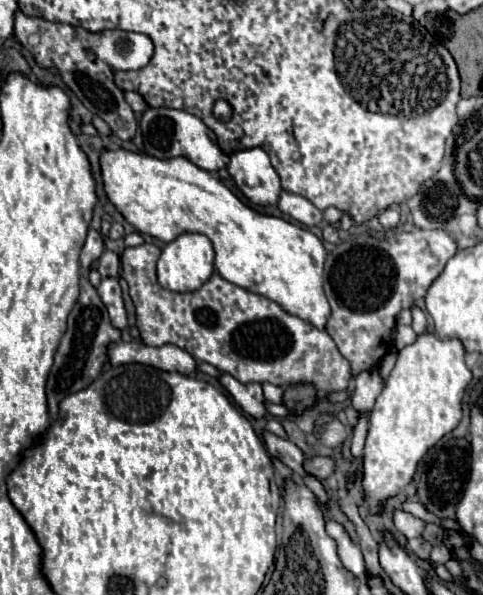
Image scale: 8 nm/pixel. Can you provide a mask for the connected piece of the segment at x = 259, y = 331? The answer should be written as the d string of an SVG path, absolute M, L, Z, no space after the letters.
M141 244L137 248L125 248L121 258L123 278L129 284L129 294L137 312L137 328L141 332L141 340L147 346L163 346L163 344L175 344L183 350L187 350L195 360L209 362L221 372L227 372L235 376L241 384L249 382L269 382L275 386L293 386L293 384L313 384L317 392L341 392L349 386L353 380L353 372L349 362L341 358L341 352L337 350L337 344L333 338L329 338L329 332L323 328L315 328L311 322L305 322L287 310L283 310L277 302L257 296L247 288L241 288L237 284L227 282L221 278L219 272L215 272L199 290L195 292L171 292L159 286L155 264L161 254L161 250L153 244Z

